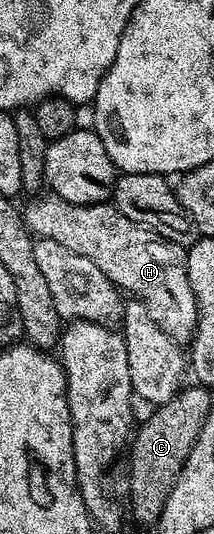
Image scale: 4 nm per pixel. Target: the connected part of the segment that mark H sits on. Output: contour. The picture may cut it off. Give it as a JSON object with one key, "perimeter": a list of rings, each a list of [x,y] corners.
{"perimeter":[[[55,195],[44,196],[33,196],[32,202],[23,206],[22,216],[29,234],[33,238],[54,239],[54,243],[62,243],[62,247],[86,255],[117,289],[144,304],[146,311],[150,311],[150,319],[154,319],[172,341],[181,347],[187,346],[196,332],[198,307],[181,246],[156,236],[154,230],[134,223],[134,219],[126,219],[111,203],[75,205]]]}

